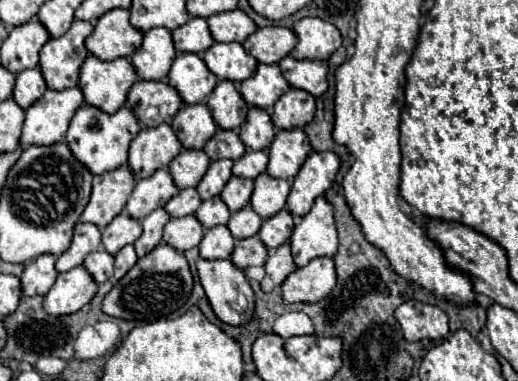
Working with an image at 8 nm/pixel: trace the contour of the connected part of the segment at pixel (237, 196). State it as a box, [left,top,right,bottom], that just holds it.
[221,176,253,212]

